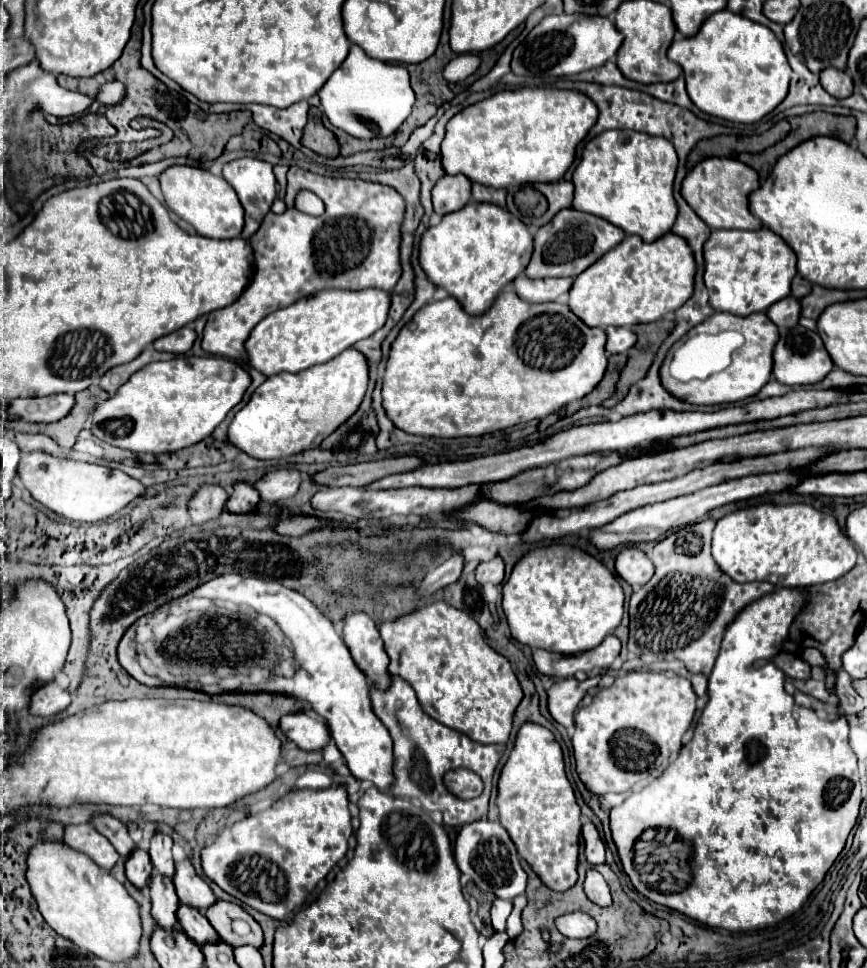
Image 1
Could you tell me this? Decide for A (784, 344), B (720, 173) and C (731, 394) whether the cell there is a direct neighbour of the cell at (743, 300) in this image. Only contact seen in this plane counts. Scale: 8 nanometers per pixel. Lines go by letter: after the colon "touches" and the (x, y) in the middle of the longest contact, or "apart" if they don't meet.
A: apart
B: touches (738, 229)
C: touches (740, 315)

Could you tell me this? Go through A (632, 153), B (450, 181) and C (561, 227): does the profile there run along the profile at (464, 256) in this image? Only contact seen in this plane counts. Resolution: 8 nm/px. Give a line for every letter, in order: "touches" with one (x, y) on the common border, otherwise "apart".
A: apart
B: touches (456, 210)
C: touches (531, 253)

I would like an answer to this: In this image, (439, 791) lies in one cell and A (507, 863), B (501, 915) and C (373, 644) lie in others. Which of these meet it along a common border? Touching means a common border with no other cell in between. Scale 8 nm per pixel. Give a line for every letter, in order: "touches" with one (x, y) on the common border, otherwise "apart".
A: touches (473, 821)
B: apart
C: touches (380, 688)

